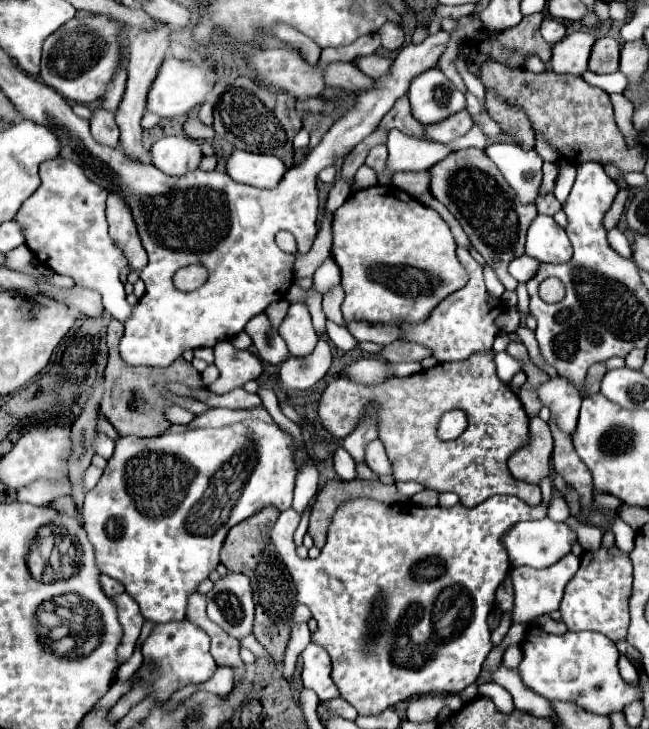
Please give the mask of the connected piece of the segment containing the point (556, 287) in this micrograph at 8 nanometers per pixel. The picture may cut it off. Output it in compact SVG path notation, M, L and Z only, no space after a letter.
M545 279L541 283L541 287L539 287L539 295L541 295L541 299L545 303L557 303L557 301L563 299L565 289L563 289L561 281L557 281L557 279Z

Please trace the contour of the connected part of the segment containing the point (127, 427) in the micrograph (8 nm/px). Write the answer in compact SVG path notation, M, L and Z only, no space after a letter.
M113 319L113 325L107 327L107 347L109 347L109 363L105 369L105 393L103 393L103 401L101 401L101 413L109 419L109 423L117 429L117 433L121 437L125 435L139 435L139 437L157 437L161 435L171 423L165 419L163 409L169 407L171 403L165 401L161 397L161 393L165 391L165 383L167 381L179 381L185 383L193 389L203 387L201 383L201 373L193 369L191 363L177 359L173 365L169 367L133 367L127 365L125 361L121 361L119 355L119 339L123 337L123 325Z

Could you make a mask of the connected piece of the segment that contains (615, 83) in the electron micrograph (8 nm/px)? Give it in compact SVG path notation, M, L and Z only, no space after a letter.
M585 71L583 79L591 85L595 85L595 87L601 87L607 93L623 93L623 89L627 85L627 77L621 75L619 71L613 73L613 75L597 75L597 73Z

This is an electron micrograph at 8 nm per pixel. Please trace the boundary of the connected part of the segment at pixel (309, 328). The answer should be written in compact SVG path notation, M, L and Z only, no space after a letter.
M291 303L287 317L279 327L279 335L285 339L289 353L295 357L305 357L315 349L317 333L311 323L311 315L305 303Z

